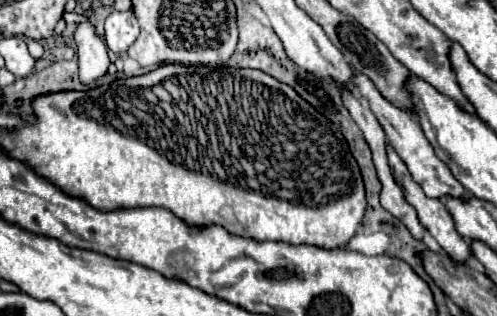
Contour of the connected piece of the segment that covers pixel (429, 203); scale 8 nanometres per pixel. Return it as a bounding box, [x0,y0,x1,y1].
[388,146,472,264]

